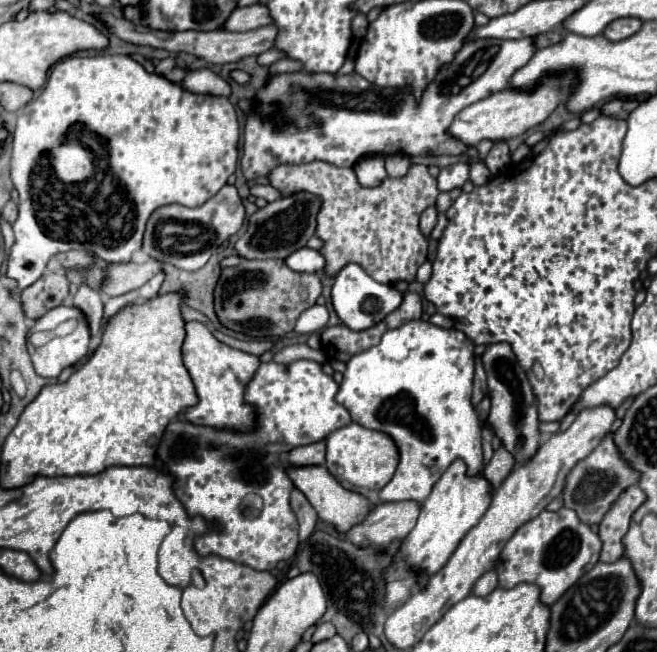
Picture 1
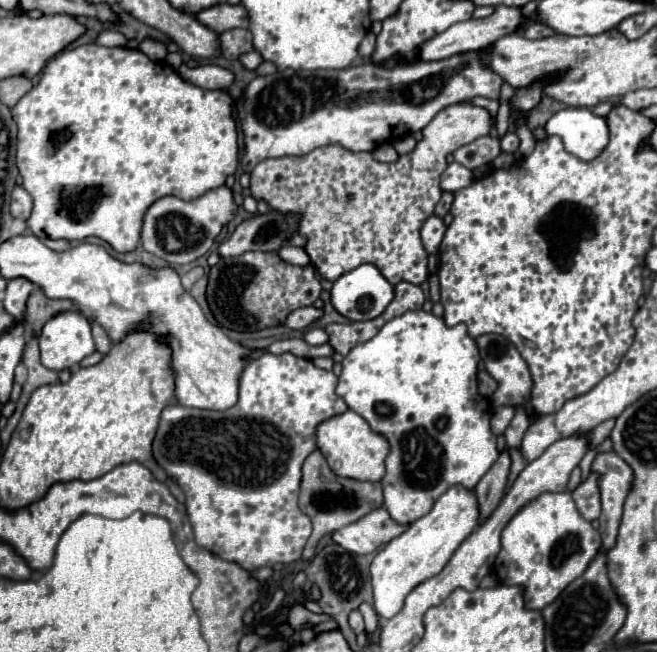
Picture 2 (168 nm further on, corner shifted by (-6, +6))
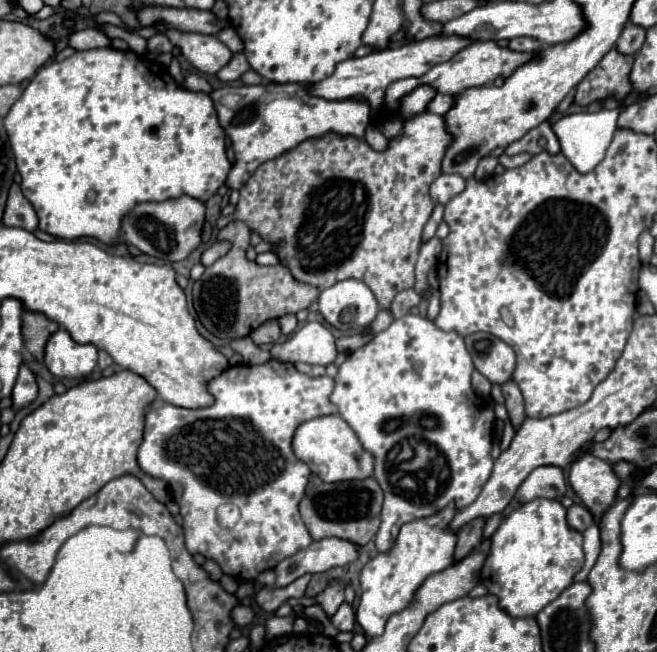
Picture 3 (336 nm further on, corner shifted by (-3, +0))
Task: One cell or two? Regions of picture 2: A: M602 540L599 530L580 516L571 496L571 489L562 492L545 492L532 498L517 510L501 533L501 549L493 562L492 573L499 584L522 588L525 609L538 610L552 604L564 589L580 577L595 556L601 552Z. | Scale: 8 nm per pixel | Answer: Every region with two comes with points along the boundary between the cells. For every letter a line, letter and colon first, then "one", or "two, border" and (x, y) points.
A: one

